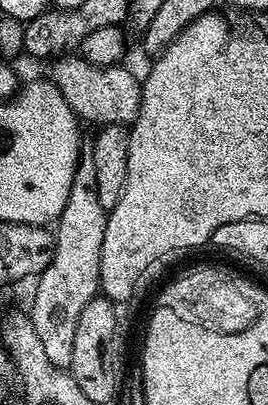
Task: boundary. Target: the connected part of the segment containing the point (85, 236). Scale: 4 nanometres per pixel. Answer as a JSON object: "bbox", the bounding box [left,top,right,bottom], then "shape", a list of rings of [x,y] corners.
{"bbox":[27,143,108,369],"shape":[[[85,143],[75,167],[75,179],[71,179],[67,203],[55,222],[53,258],[36,278],[33,306],[27,309],[35,332],[43,342],[43,352],[60,369],[69,369],[71,351],[75,351],[75,327],[79,327],[79,315],[83,315],[83,307],[98,296],[101,288],[99,259],[103,255],[103,231],[107,231],[108,218],[103,203],[99,203],[93,146]]]}

